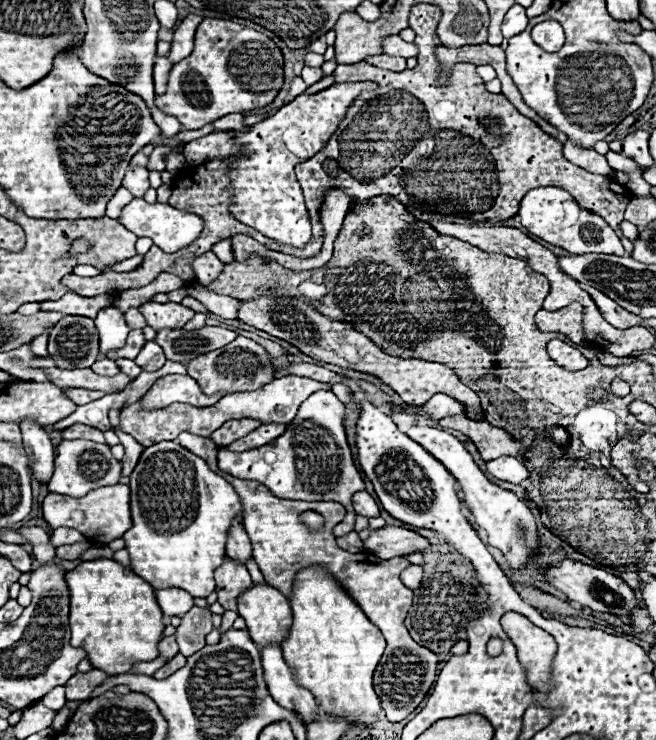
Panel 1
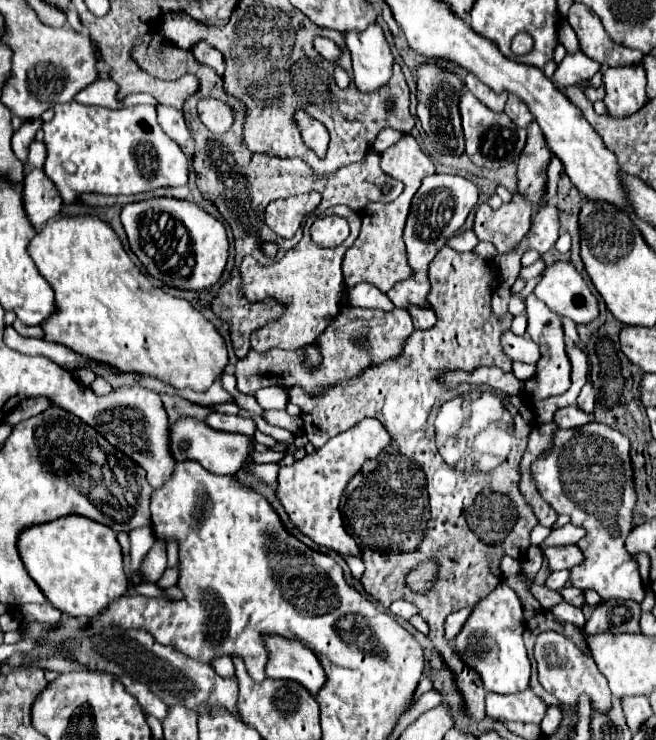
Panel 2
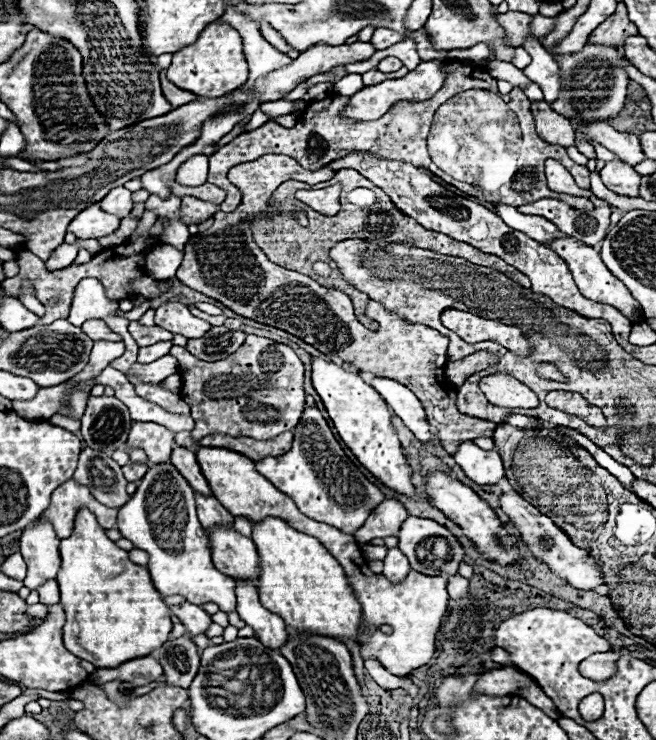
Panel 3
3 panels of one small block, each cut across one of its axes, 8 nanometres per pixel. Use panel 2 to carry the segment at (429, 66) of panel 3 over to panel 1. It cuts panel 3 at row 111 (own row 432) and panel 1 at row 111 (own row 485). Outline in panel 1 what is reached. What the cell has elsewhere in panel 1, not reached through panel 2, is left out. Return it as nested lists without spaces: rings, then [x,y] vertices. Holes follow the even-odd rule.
[[[346,82],[334,84],[312,96],[302,94],[282,106],[274,116],[268,116],[266,120],[250,126],[248,132],[212,132],[202,140],[186,144],[184,156],[188,162],[210,162],[214,158],[228,158],[232,154],[238,154],[238,150],[242,148],[244,156],[236,160],[230,170],[230,186],[234,190],[230,214],[268,238],[302,248],[310,240],[312,228],[302,190],[294,176],[294,164],[308,160],[310,156],[320,152],[326,140],[330,140],[330,136],[336,132],[352,102],[364,90],[372,92],[376,88],[376,82]]]

